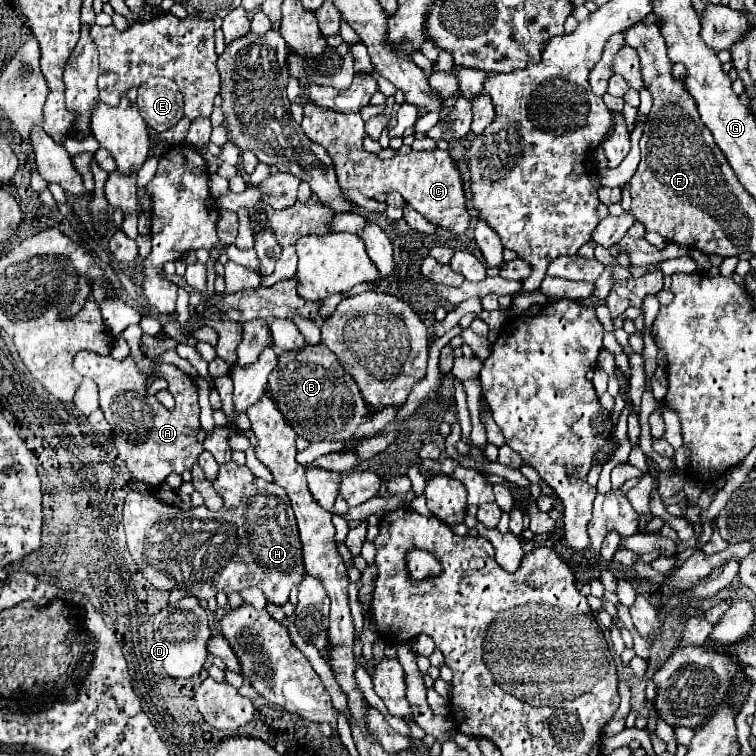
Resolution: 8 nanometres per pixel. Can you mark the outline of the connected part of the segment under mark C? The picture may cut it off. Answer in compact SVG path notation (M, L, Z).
M304 105L302 129L306 137L322 145L332 157L340 189L358 189L370 199L386 191L398 191L404 201L412 205L432 225L442 227L454 235L460 235L468 229L470 213L466 209L462 181L448 151L410 151L408 155L396 155L396 159L380 161L374 153L368 153L362 147L366 129L360 113L344 115L330 109L316 109L314 105Z

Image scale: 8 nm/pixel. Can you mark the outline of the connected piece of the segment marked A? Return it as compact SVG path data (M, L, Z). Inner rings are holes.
M88 351L76 355L74 367L80 375L94 379L94 383L98 385L100 409L104 411L104 417L112 427L112 441L116 441L118 453L130 469L132 477L140 479L146 485L158 485L170 473L184 473L196 465L198 455L204 451L196 439L200 431L198 391L196 383L184 371L180 371L176 365L158 363L151 373L144 374L130 357L124 361L114 361L112 357L100 357ZM154 375L168 382L167 389L176 399L172 411L168 411L154 395L148 393L146 382ZM188 399L190 407L184 405ZM140 407L144 407L144 415L140 415ZM138 415L140 421L148 423L138 423Z

